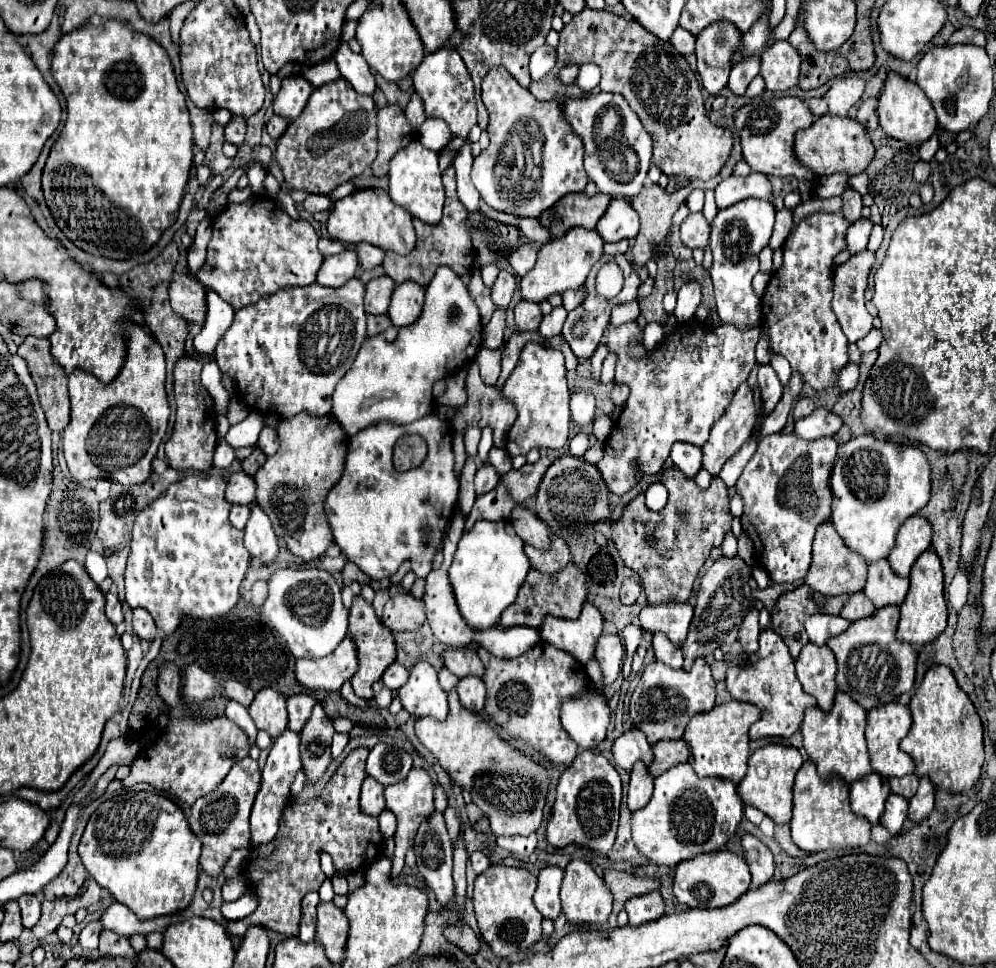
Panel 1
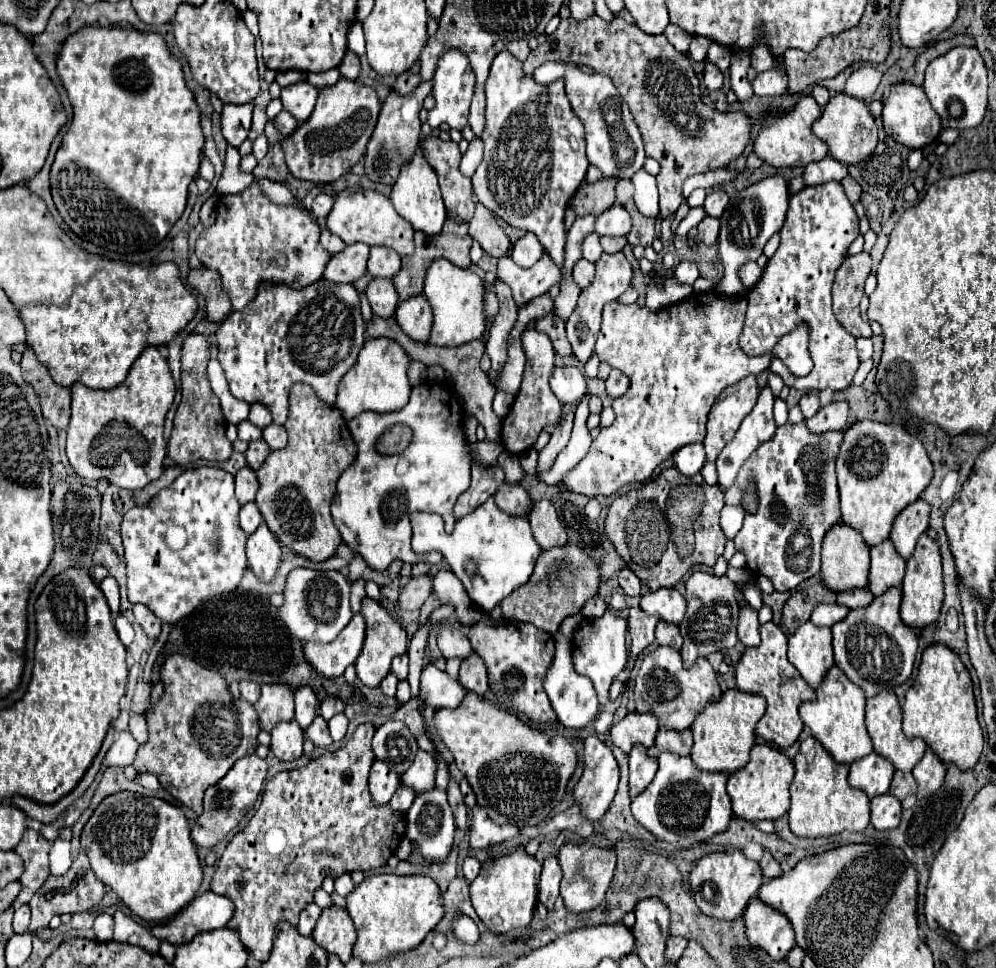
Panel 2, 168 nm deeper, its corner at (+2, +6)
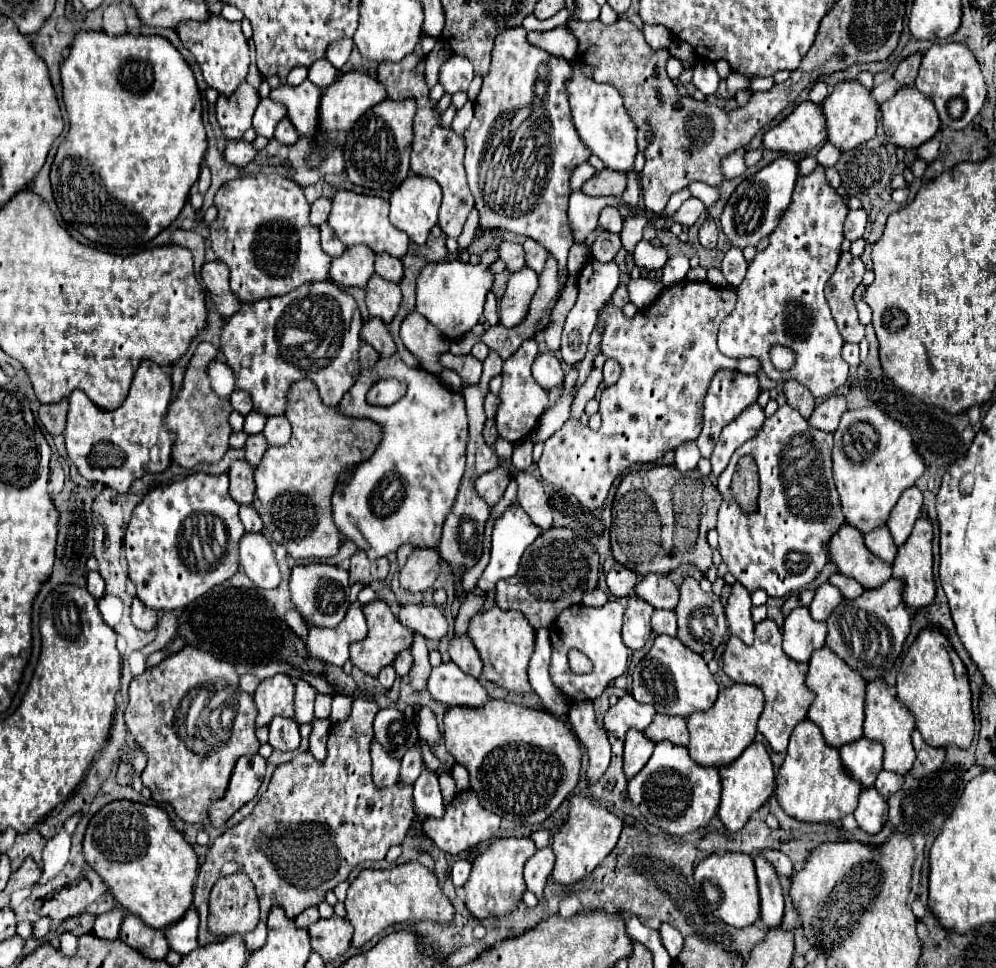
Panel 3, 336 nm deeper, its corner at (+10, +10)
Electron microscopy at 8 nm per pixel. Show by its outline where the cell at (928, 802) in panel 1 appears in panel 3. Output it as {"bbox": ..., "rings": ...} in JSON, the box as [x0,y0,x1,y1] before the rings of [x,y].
{"bbox":[910,729,946,779],"rings":[[[918,729],[912,733],[912,743],[914,743],[914,749],[916,749],[916,755],[918,755],[918,757],[916,757],[916,761],[914,761],[914,767],[912,767],[910,775],[914,775],[916,779],[922,779],[922,777],[934,773],[938,767],[942,767],[944,755],[946,755],[944,749],[930,747],[930,745],[922,739],[922,735],[920,735]]]}

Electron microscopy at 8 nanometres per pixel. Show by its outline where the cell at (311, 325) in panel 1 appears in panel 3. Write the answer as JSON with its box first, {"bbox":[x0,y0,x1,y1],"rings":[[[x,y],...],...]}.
{"bbox":[220,281,362,417],"rings":[[[332,281],[304,283],[302,287],[286,295],[278,295],[274,299],[242,303],[236,315],[230,317],[222,327],[220,353],[224,355],[228,367],[234,373],[236,379],[234,389],[248,393],[252,397],[252,409],[258,409],[258,413],[266,417],[282,415],[286,391],[290,383],[298,379],[312,379],[320,391],[322,403],[334,407],[340,403],[342,395],[354,385],[354,379],[358,379],[358,349],[362,343],[360,325],[362,317],[350,293],[342,291]]]}

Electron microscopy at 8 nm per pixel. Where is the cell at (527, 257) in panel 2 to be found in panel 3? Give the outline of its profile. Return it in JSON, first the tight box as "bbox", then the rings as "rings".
{"bbox":[522,237,548,273],"rings":[[[526,237],[522,247],[524,247],[524,253],[526,253],[526,265],[532,267],[536,273],[540,273],[544,269],[546,259],[548,259],[548,251],[530,237]]]}

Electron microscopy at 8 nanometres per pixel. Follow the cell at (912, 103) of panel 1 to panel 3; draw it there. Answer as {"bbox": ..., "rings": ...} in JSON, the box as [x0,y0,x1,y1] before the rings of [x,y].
{"bbox":[880,87,940,149],"rings":[[[914,87],[898,89],[892,99],[888,99],[880,105],[880,115],[882,115],[882,125],[884,125],[884,131],[886,131],[888,139],[896,147],[902,147],[902,149],[920,147],[924,141],[932,139],[936,135],[938,127],[940,127],[940,119],[938,119],[938,113],[936,113],[934,105],[930,103],[930,99],[926,99]]]}

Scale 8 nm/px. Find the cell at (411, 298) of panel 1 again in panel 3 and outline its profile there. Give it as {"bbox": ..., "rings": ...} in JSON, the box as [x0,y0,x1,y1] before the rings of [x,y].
{"bbox":[400,309,448,375],"rings":[[[416,309],[406,315],[400,327],[400,337],[404,345],[422,361],[422,367],[430,371],[432,375],[440,375],[440,363],[436,357],[444,351],[448,351],[448,339],[442,339],[442,333],[428,323],[424,315],[420,315]]]}

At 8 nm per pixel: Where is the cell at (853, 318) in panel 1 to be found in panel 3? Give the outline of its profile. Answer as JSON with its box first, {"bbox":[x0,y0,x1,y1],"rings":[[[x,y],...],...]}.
{"bbox":[826,251,866,343],"rings":[[[850,251],[842,253],[838,267],[830,281],[826,283],[826,301],[830,305],[832,317],[838,325],[840,335],[848,343],[860,343],[864,337],[864,325],[858,319],[856,307],[854,307],[854,289],[862,283],[866,267],[860,257],[854,257]]]}

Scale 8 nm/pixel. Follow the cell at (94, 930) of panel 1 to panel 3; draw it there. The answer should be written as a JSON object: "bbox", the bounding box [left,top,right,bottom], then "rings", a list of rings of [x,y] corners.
{"bbox":[94,911,124,939],"rings":[[[106,911],[98,915],[94,921],[94,935],[100,939],[116,939],[120,933],[122,917],[124,915],[120,911]]]}

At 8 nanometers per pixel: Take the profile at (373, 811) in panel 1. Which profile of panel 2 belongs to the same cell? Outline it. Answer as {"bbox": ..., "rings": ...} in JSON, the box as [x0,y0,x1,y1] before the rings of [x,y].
{"bbox":[370,761,400,805],"rings":[[[374,761],[370,771],[370,793],[378,805],[386,805],[400,785],[400,775],[390,771],[384,761]]]}

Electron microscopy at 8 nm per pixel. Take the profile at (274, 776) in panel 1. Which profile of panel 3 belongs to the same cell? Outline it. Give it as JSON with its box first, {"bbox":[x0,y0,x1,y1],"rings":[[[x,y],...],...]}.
{"bbox":[268,717,300,751],"rings":[[[274,717],[268,725],[270,729],[270,739],[268,743],[272,749],[278,751],[294,751],[300,745],[300,735],[298,735],[298,723],[288,717]]]}

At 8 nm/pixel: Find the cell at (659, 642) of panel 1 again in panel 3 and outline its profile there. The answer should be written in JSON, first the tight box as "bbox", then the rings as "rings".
{"bbox":[652,609,676,635],"rings":[[[656,609],[652,613],[652,631],[656,635],[666,633],[666,635],[676,635],[676,615],[674,611],[664,611],[664,609]]]}

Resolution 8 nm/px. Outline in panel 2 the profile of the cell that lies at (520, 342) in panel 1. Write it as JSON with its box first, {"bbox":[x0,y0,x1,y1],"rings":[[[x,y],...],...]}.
{"bbox":[534,315,572,355],"rings":[[[548,315],[538,319],[538,323],[534,323],[534,329],[542,333],[546,333],[550,339],[552,339],[552,345],[554,345],[554,351],[560,353],[560,355],[572,355],[572,349],[570,349],[570,343],[566,339],[566,321],[556,317],[556,315]]]}

